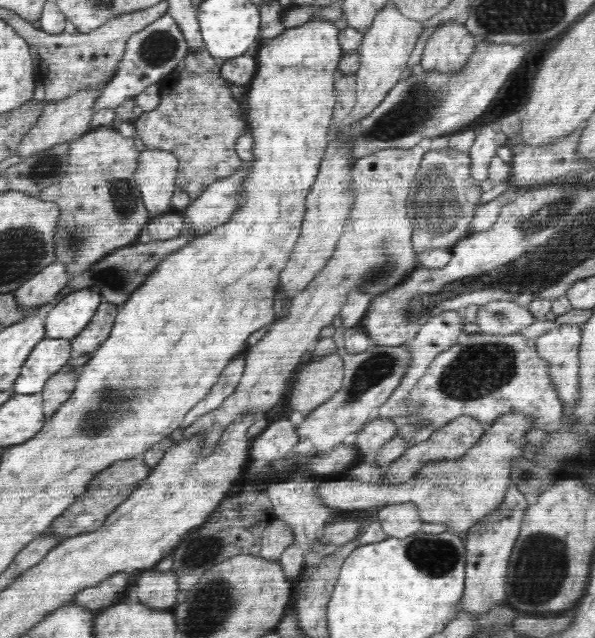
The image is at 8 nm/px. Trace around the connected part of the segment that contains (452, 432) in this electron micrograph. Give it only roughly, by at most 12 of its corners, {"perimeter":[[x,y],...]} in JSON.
{"perimeter":[[459,417],[409,447],[382,483],[408,483],[426,464],[461,458],[482,422]]}

